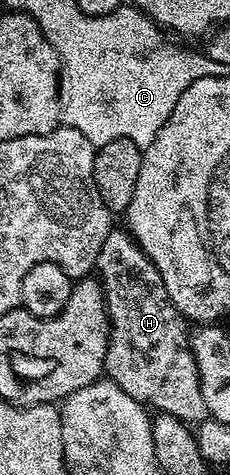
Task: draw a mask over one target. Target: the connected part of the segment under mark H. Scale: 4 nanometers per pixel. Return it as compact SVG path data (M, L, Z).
M111 229L103 249L99 249L95 271L105 290L105 307L109 311L109 355L121 355L117 368L111 372L112 378L142 405L155 407L188 425L206 422L210 414L197 379L191 331L185 328L185 316L171 301L159 269L155 269L128 230Z

